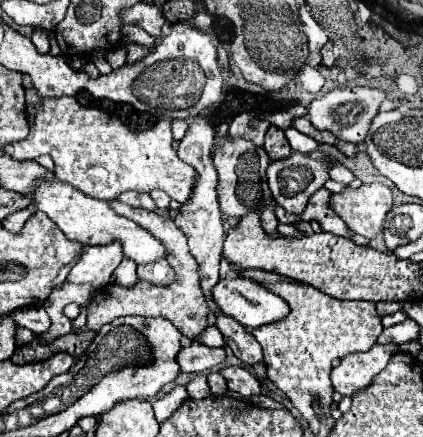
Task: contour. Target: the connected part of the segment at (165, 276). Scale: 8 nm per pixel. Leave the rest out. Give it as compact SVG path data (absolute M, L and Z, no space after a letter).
M165 258L155 260L151 264L139 264L137 266L137 276L141 280L149 280L149 282L159 284L159 286L171 284L173 278L175 278L175 274L173 274L173 270L171 270L171 266L169 266L169 262Z

